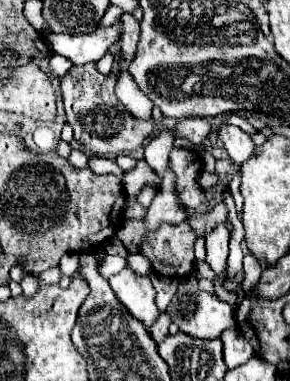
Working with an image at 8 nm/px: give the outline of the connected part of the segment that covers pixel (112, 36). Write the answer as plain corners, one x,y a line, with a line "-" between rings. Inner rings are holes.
116,20
112,26
98,26
88,34
48,34
46,42
56,54
70,58
74,64
86,64
100,60
106,50
120,42
122,20

